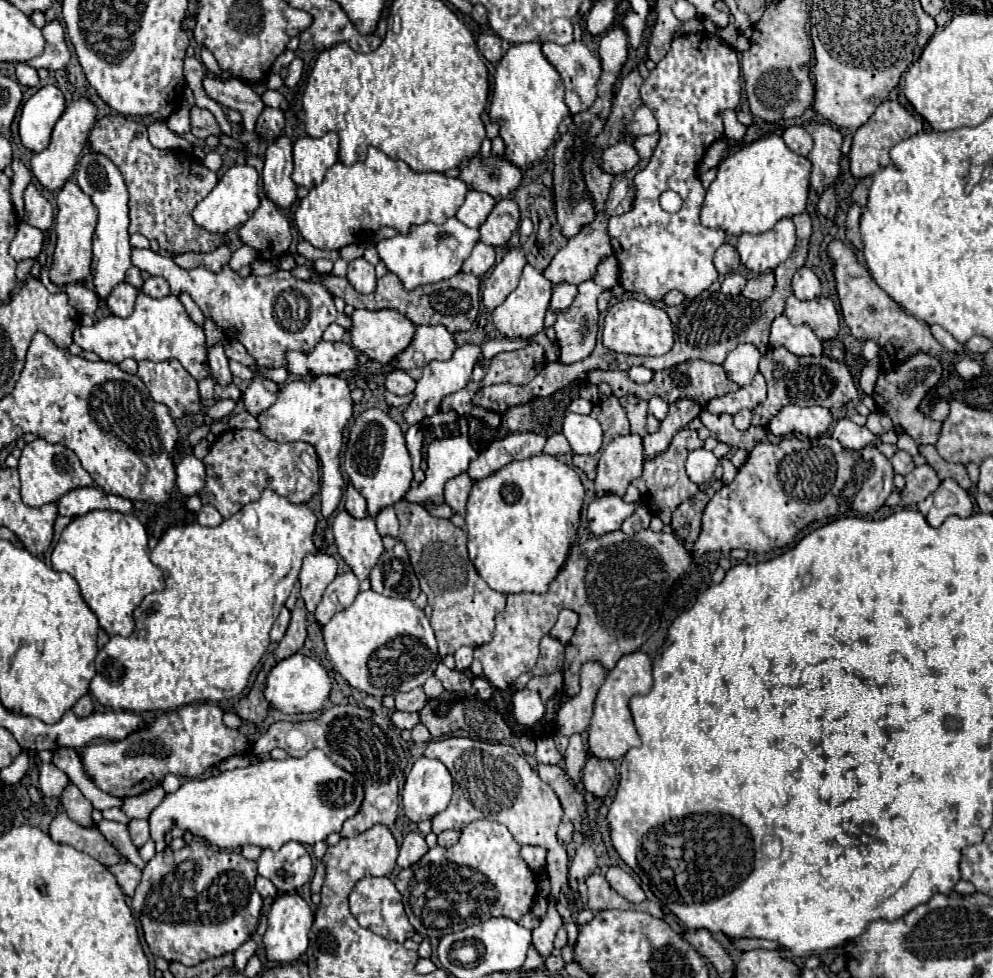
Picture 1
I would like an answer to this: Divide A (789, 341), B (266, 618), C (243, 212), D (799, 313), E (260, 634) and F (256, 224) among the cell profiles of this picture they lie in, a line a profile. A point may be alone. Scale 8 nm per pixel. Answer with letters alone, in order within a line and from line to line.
A
B E
C
D
F

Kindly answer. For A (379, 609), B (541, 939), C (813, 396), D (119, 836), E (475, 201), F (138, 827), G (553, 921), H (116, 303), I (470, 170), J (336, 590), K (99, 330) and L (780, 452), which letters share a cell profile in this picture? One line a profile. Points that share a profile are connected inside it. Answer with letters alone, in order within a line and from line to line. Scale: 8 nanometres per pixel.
A
B G
C
D
E
F
H
I
J
K
L

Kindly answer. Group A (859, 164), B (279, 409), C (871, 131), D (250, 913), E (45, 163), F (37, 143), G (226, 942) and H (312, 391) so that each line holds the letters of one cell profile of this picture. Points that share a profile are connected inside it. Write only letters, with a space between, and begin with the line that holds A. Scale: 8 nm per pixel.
A C
B H
D G
E
F

